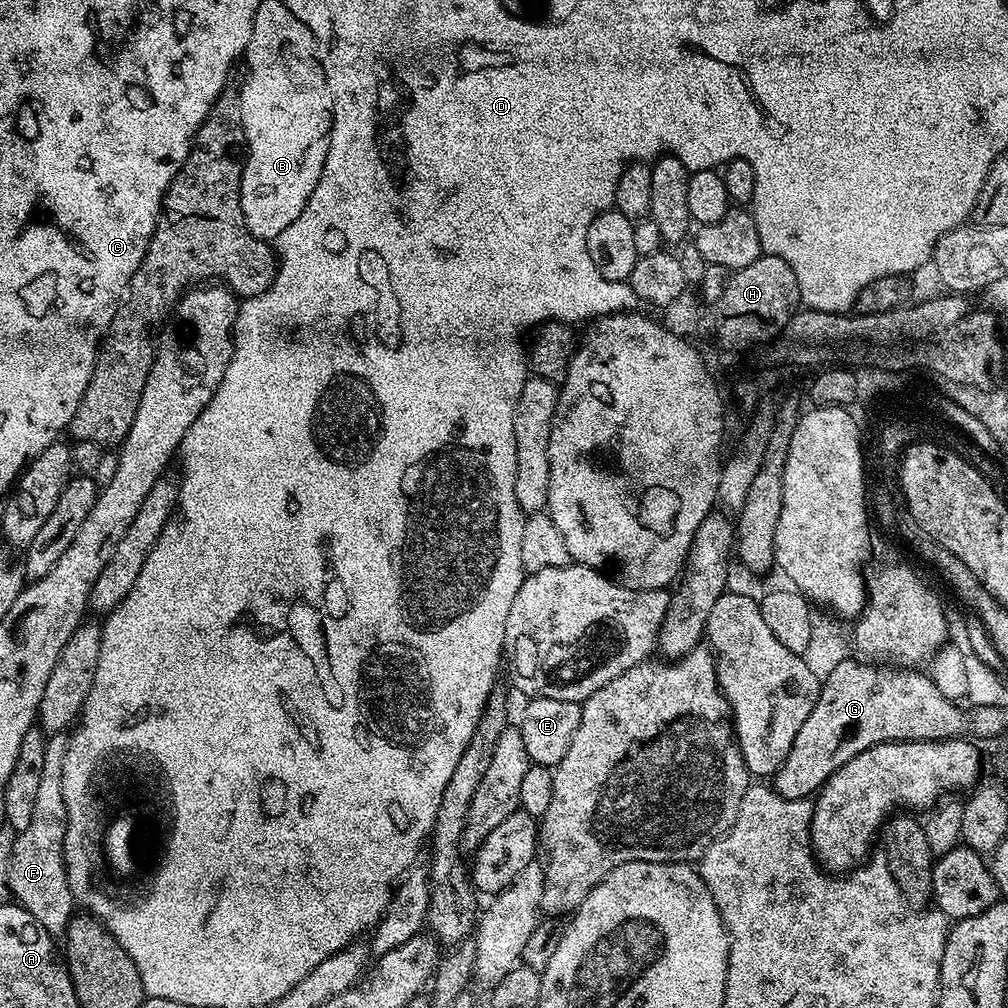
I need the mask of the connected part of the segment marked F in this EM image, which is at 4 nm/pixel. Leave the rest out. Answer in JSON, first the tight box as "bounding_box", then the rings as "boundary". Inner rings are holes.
{"bounding_box":[8,732,74,937],"boundary":[[[54,732],[47,737],[46,758],[42,760],[42,779],[34,785],[32,794],[33,816],[26,830],[16,833],[10,858],[8,888],[15,903],[25,908],[52,937],[63,937],[74,915],[72,891],[64,865],[64,839],[68,815],[62,799],[62,762],[66,758],[69,733]]]}

